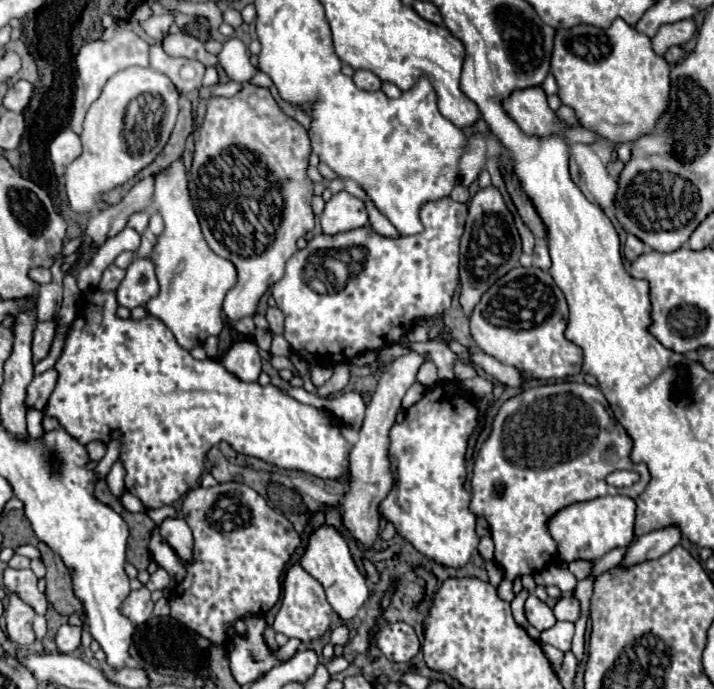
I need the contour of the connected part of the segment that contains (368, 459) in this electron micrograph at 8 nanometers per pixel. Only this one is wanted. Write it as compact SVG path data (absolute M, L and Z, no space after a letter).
M412 351L410 355L402 355L394 359L384 371L378 381L378 387L372 395L372 401L366 409L366 419L362 429L356 431L351 427L342 425L342 435L352 445L350 459L346 459L346 468L348 469L348 493L344 497L344 527L348 533L362 541L366 547L370 547L376 537L378 537L378 523L380 523L380 503L392 489L394 477L390 471L390 459L388 459L388 431L392 429L396 415L400 411L400 403L404 393L414 385L416 373L424 361L424 355L418 355Z

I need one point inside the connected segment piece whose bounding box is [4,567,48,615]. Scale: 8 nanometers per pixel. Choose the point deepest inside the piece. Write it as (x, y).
(22, 581)

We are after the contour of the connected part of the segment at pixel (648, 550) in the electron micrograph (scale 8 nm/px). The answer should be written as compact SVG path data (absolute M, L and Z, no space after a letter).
M666 527L666 529L652 531L652 533L646 533L642 537L636 537L628 545L628 551L620 561L620 567L632 567L636 563L658 559L660 555L668 553L674 545L678 545L680 537L682 535L676 527Z

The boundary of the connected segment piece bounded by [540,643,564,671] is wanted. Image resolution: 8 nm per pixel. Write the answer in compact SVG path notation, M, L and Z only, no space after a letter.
M540 643L540 645L542 645L542 651L544 651L546 659L550 661L552 669L554 669L554 671L558 671L558 669L560 669L560 665L562 665L562 657L564 657L564 653L562 653L562 651L558 651L558 649L556 649L556 647L552 647L552 645L546 645L546 643Z

